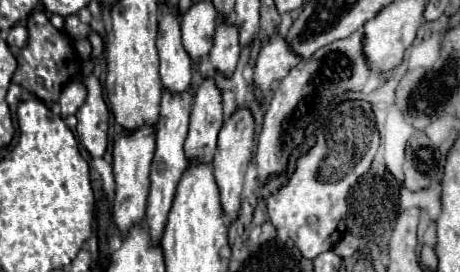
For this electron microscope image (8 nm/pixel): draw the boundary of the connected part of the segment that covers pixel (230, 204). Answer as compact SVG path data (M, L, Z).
M237 110L223 124L223 128L219 132L217 152L215 152L215 160L213 160L213 174L215 174L215 182L219 186L223 216L227 216L229 222L235 222L239 218L243 178L245 178L245 170L247 170L247 164L253 154L253 134L255 134L255 124L253 124L253 116L249 110Z

